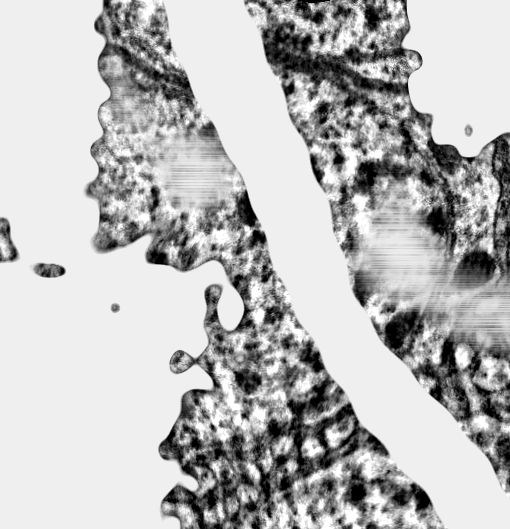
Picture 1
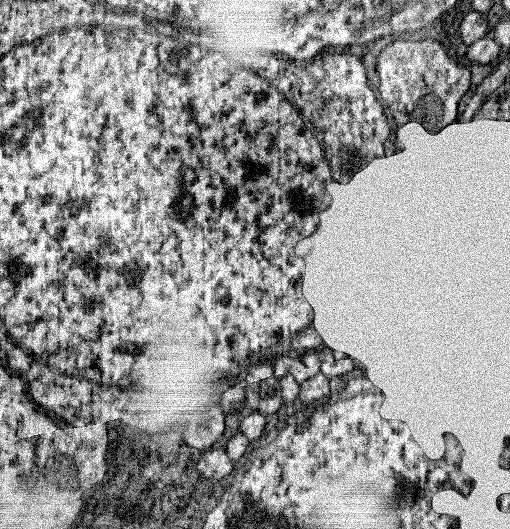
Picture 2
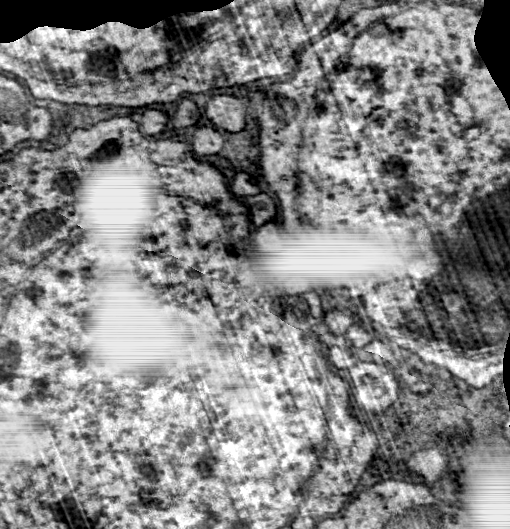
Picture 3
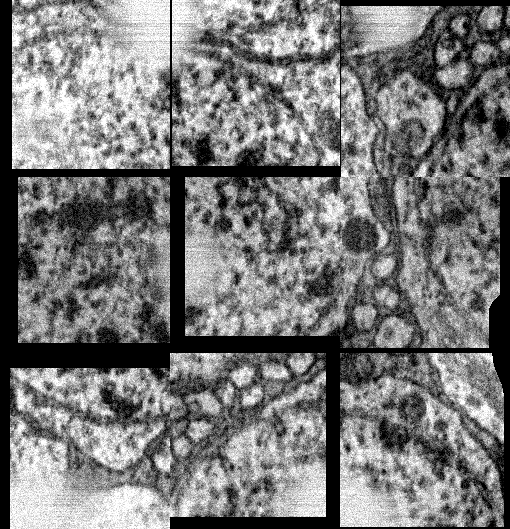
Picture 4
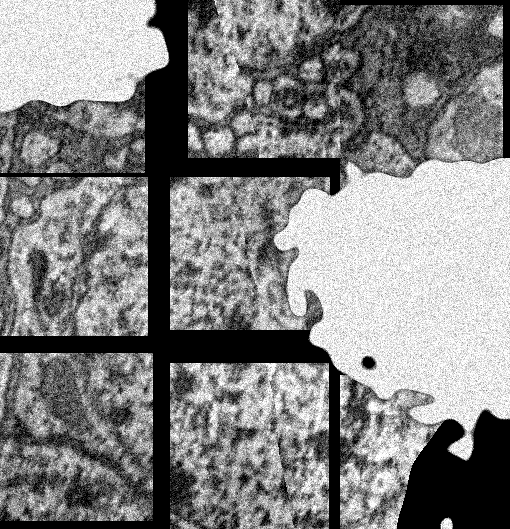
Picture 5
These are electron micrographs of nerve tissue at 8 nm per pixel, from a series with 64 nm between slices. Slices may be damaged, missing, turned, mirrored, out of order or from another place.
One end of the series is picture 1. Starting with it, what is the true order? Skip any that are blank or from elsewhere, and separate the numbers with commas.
1, 4, 2, 3, 5

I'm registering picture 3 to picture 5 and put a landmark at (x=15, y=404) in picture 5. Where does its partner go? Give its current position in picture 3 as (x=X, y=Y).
(x=7, y=192)

